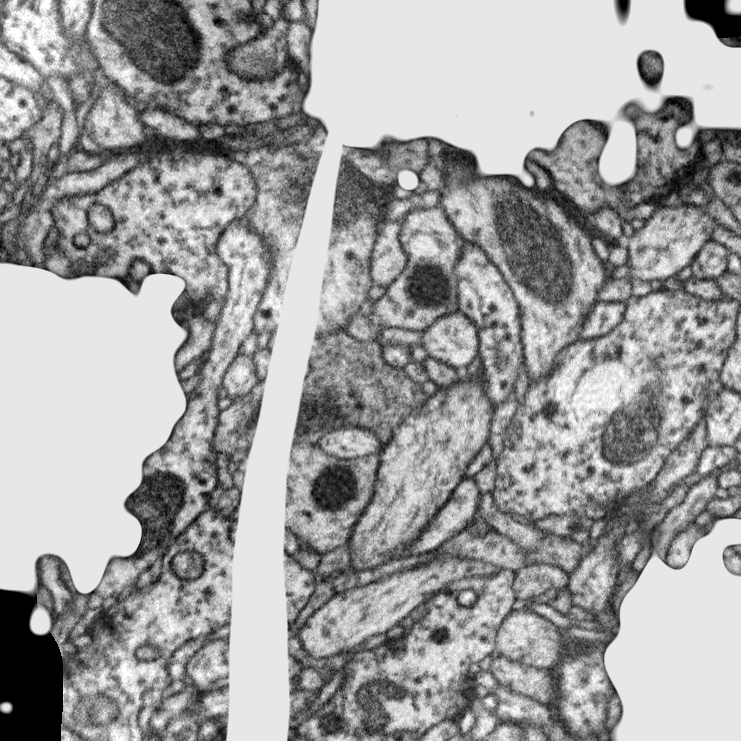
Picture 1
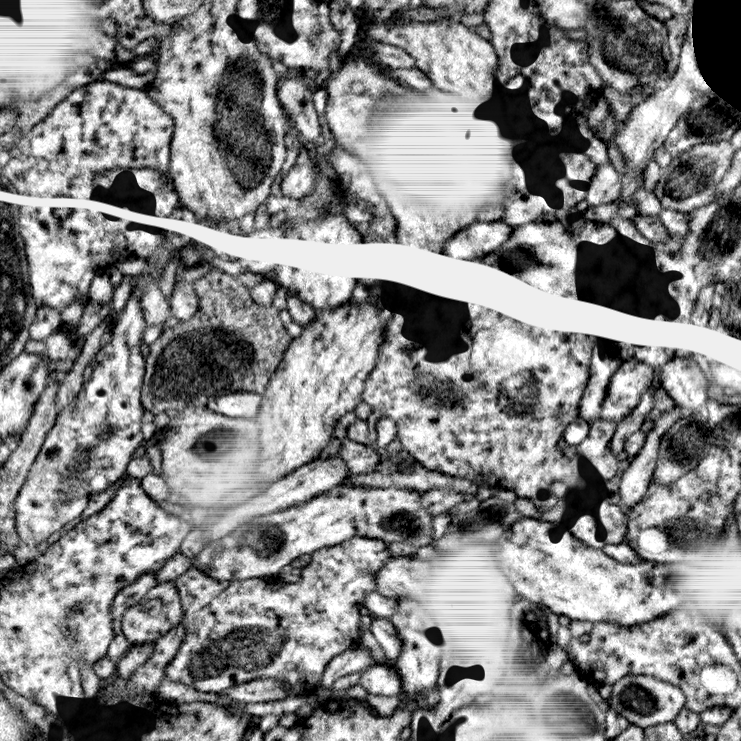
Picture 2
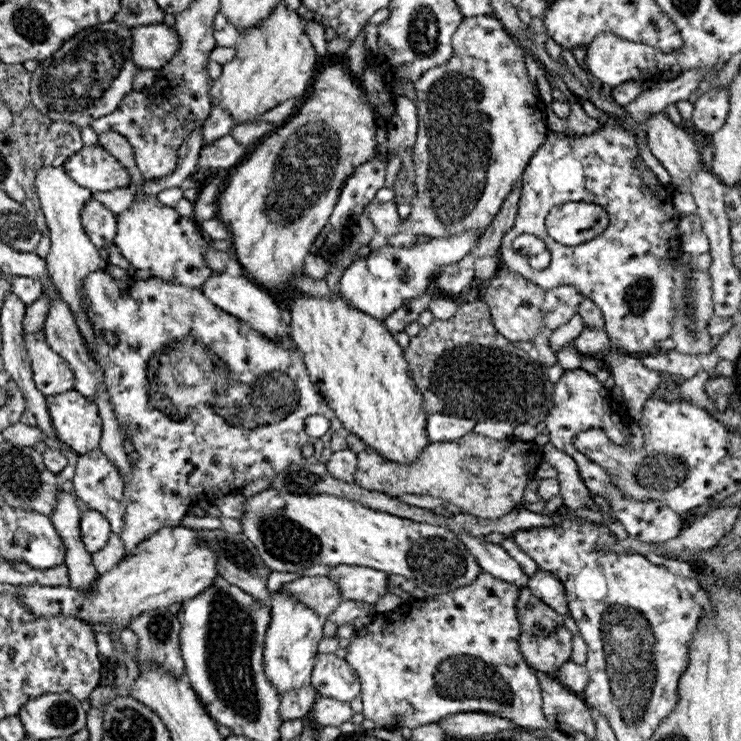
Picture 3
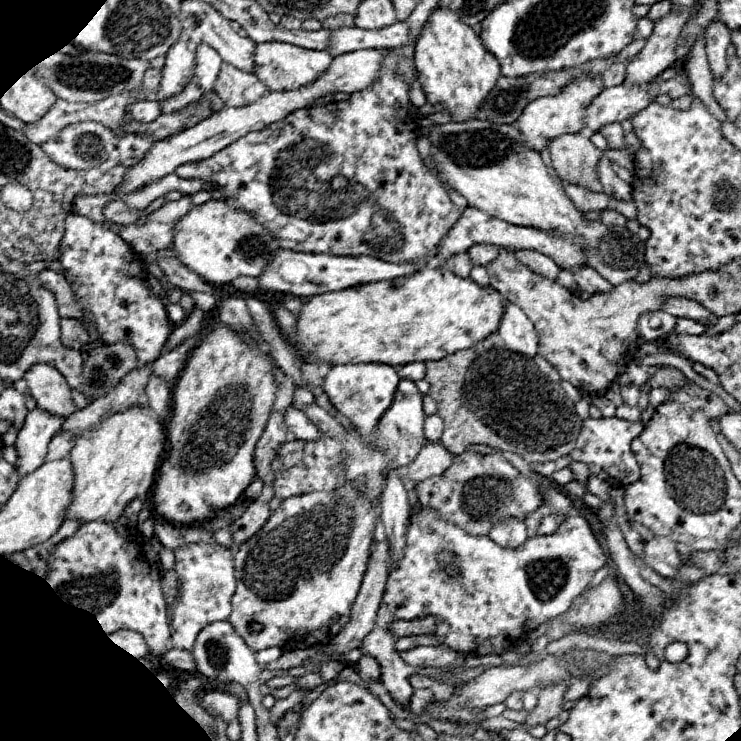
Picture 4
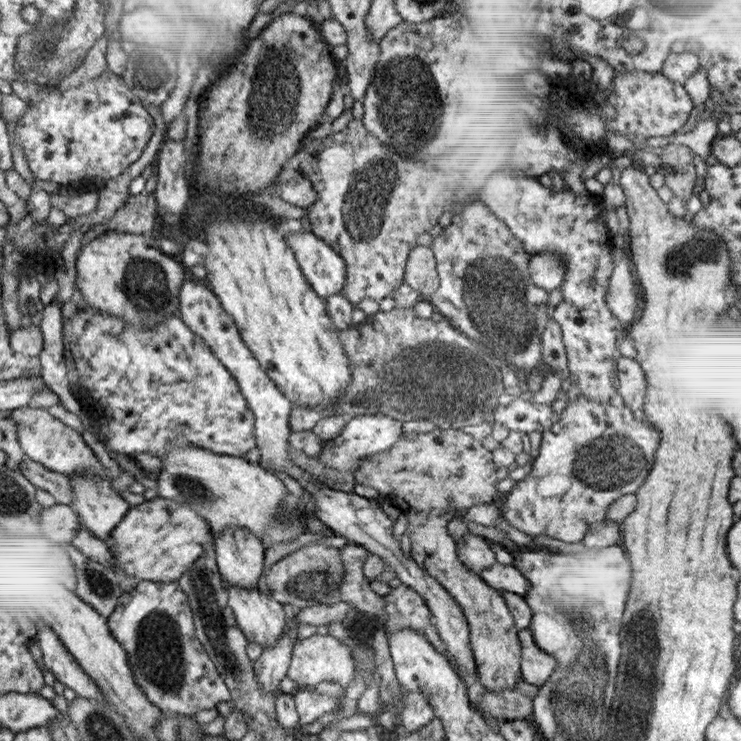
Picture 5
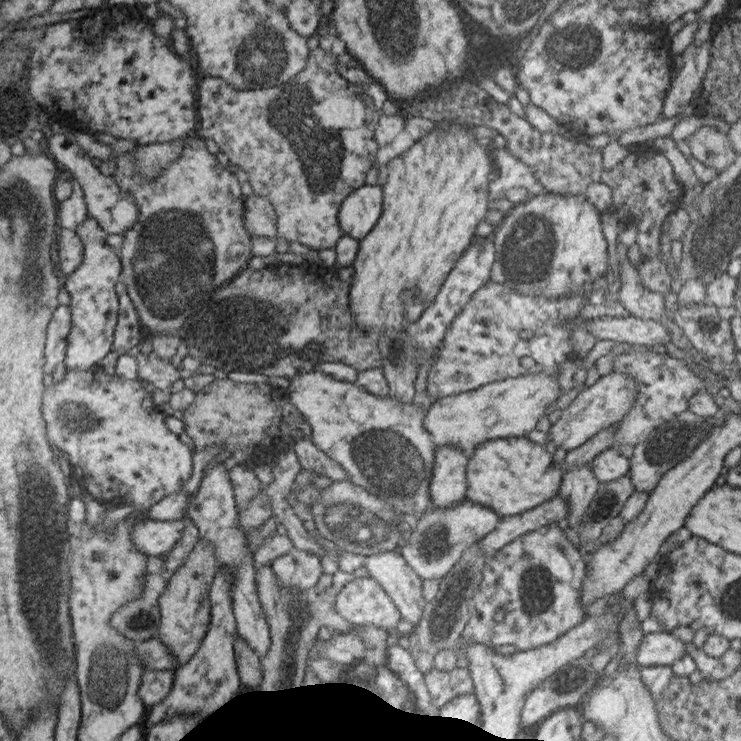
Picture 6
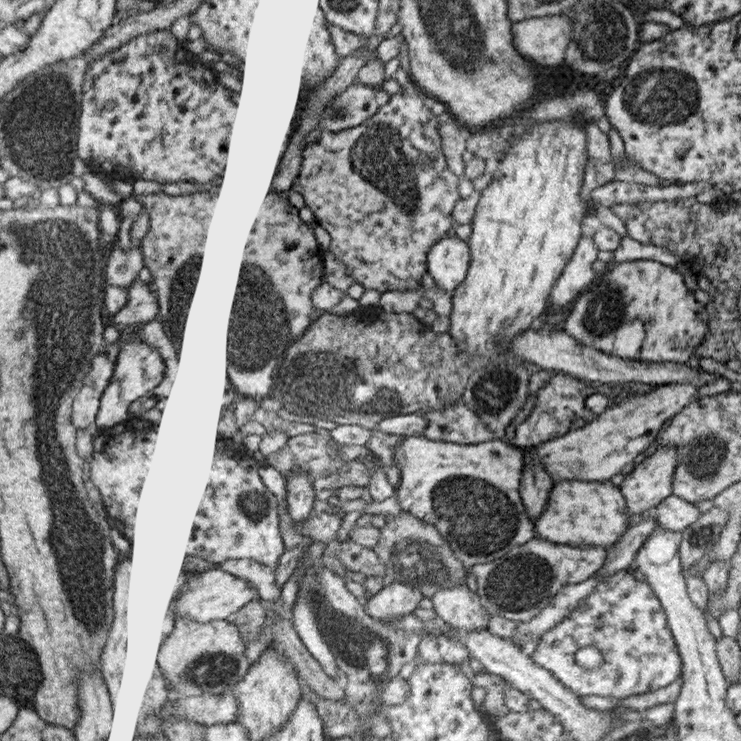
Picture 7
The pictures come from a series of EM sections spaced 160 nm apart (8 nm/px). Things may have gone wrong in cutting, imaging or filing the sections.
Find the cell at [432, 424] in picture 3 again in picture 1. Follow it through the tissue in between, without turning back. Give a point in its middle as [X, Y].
[354, 442]

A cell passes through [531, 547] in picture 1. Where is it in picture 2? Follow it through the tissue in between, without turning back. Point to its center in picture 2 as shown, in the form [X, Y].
[361, 459]

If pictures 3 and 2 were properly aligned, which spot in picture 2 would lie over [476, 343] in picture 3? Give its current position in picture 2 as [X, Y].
[224, 322]

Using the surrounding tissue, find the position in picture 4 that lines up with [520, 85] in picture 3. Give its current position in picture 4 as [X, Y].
[312, 627]

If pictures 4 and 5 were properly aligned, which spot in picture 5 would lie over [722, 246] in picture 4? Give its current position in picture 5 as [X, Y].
[457, 635]

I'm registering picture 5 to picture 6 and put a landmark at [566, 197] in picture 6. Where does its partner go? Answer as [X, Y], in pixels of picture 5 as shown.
[106, 254]

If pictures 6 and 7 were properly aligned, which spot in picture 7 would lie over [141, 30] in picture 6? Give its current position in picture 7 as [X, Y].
[170, 71]

